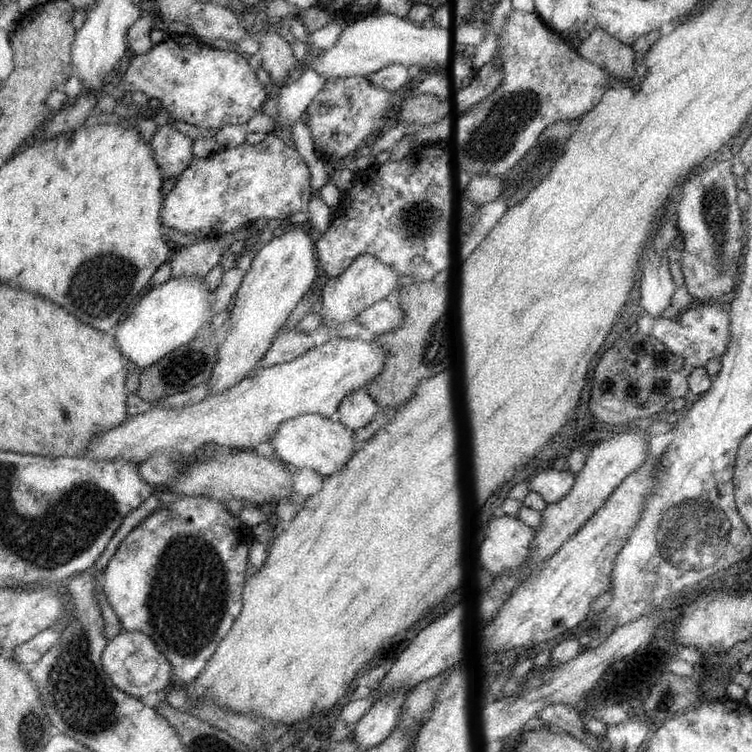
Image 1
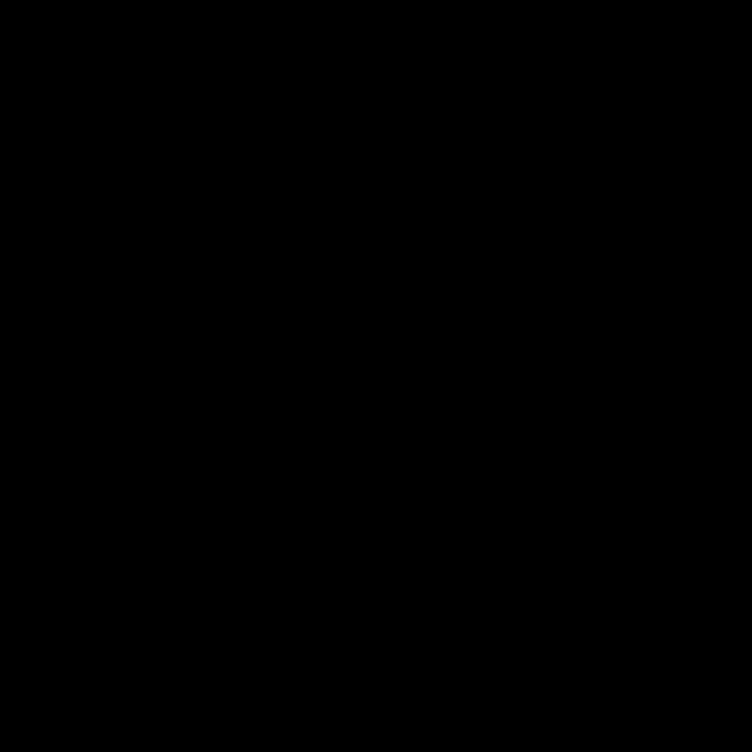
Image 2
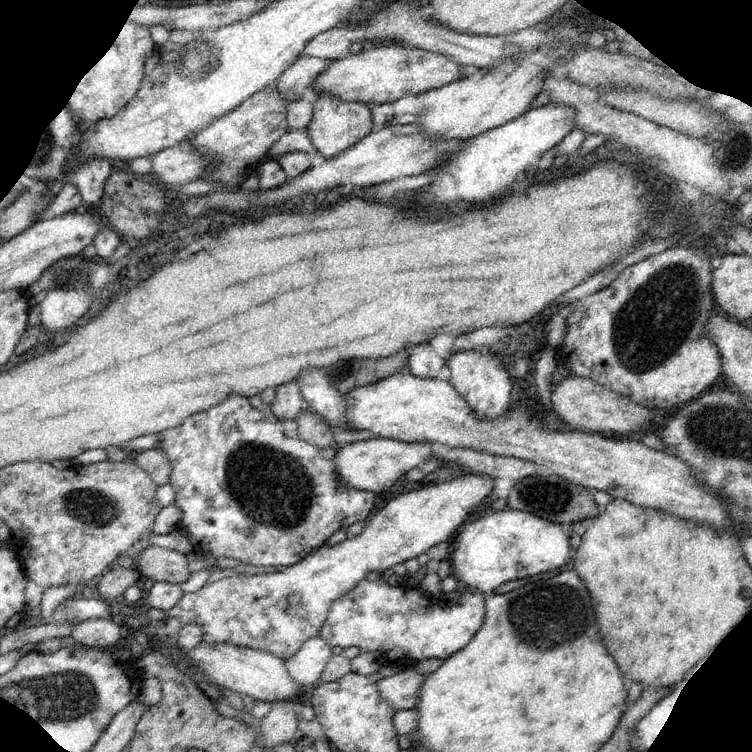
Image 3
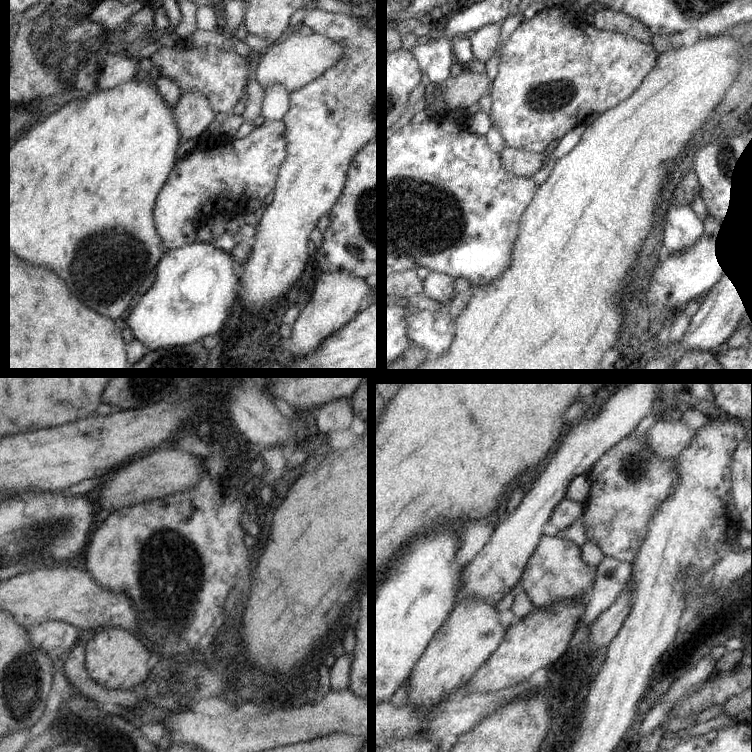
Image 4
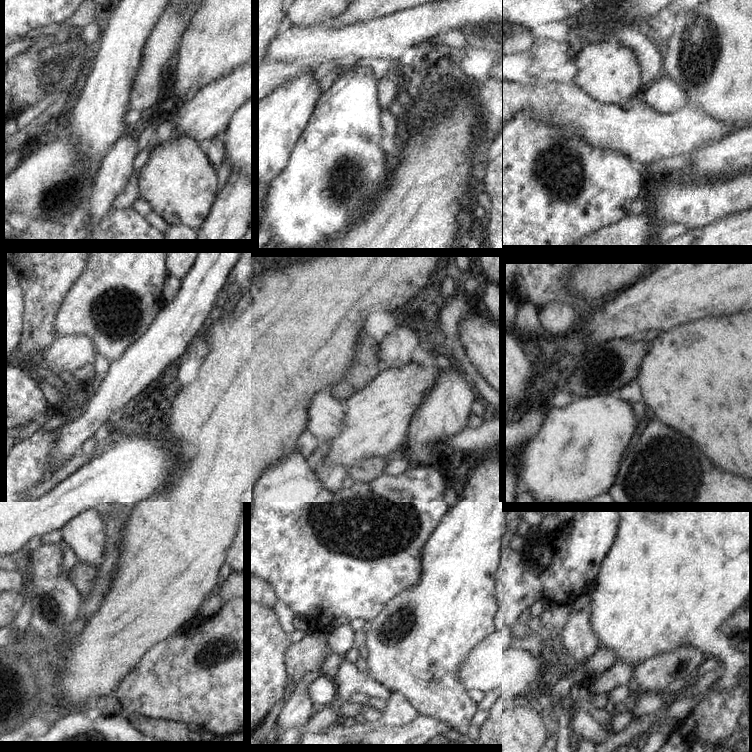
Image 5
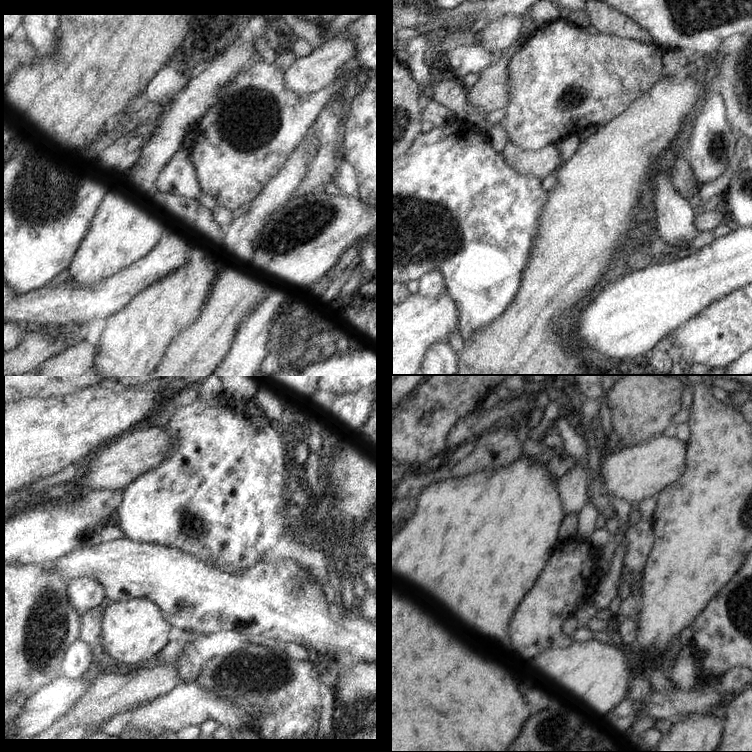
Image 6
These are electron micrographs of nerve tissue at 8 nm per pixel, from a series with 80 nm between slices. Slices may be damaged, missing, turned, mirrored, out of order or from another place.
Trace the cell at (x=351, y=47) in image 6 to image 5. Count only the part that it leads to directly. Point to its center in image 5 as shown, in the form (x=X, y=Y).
(x=68, y=352)

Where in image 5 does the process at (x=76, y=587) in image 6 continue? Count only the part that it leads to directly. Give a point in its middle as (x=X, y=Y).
(x=663, y=95)

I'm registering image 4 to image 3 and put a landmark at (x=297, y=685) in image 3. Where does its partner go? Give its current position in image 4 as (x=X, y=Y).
(x=273, y=68)

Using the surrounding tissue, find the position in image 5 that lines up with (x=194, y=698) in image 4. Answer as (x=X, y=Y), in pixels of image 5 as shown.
(x=526, y=37)

